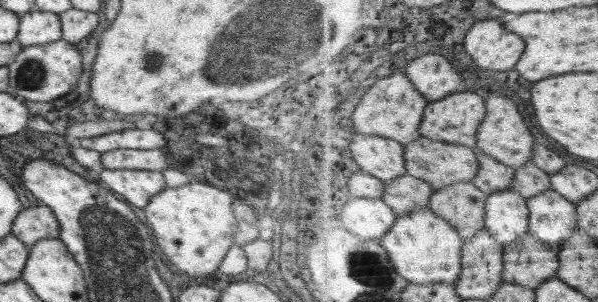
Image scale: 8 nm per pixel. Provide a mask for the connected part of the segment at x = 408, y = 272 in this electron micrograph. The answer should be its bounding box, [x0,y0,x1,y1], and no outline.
[381,207,466,283]

